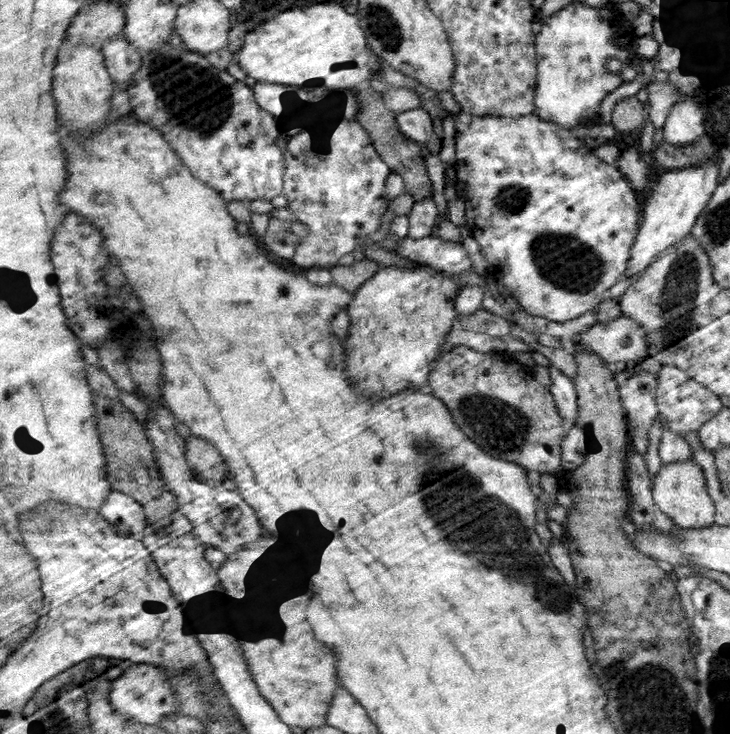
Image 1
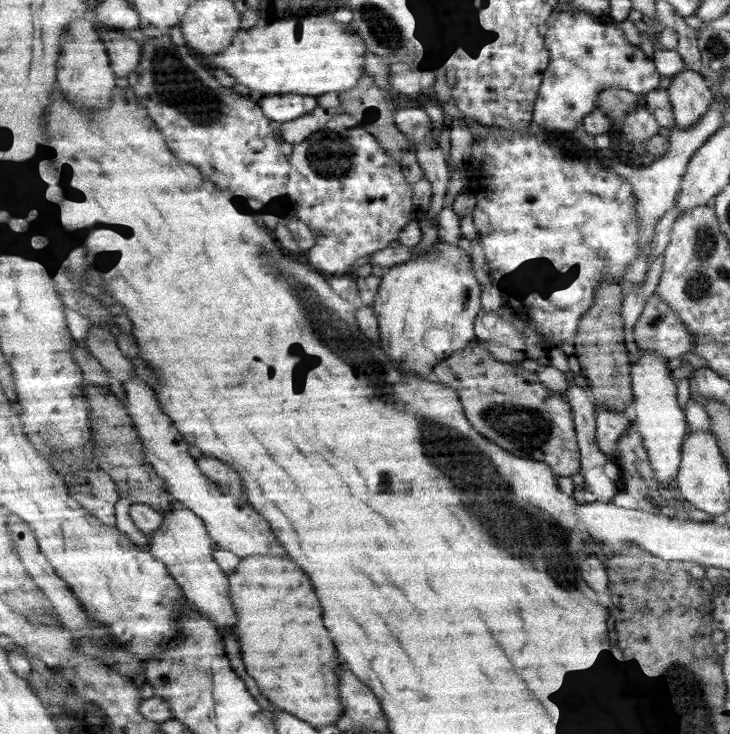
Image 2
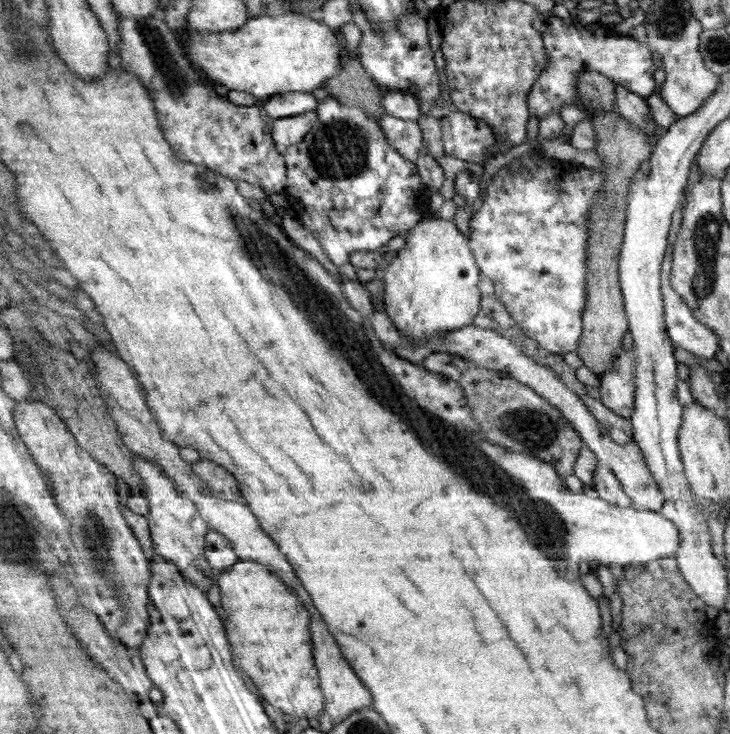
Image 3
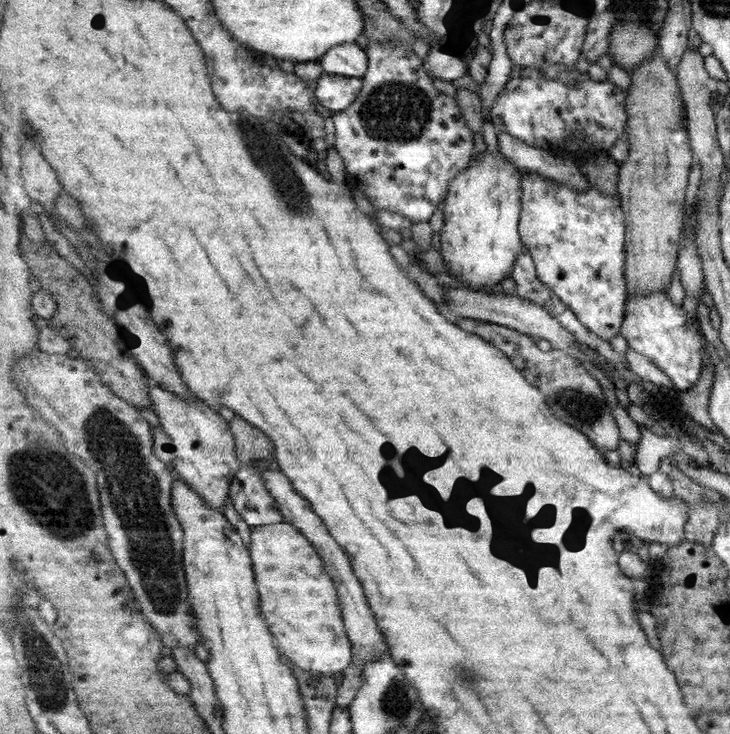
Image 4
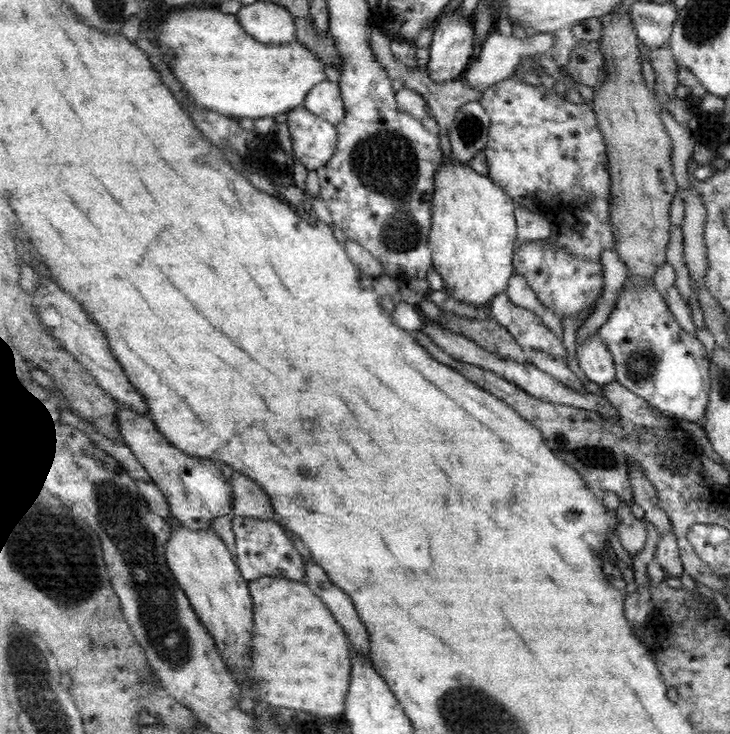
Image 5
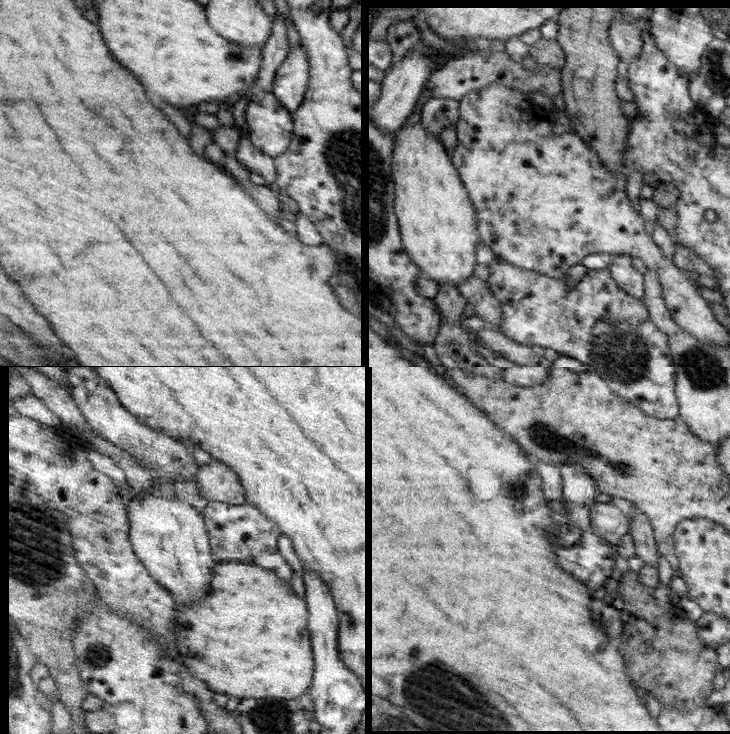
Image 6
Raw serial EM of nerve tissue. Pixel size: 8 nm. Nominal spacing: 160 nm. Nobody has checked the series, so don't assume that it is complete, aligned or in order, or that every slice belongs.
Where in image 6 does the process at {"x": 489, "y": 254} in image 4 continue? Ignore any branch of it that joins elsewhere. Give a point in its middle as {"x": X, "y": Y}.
{"x": 440, "y": 225}

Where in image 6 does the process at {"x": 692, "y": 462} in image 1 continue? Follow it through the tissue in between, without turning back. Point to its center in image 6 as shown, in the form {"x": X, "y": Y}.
{"x": 720, "y": 381}

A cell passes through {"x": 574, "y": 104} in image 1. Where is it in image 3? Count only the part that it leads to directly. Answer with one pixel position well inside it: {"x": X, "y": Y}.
{"x": 574, "y": 49}

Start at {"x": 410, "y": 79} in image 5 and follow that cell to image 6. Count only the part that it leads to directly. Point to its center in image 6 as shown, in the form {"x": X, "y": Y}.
{"x": 464, "y": 75}

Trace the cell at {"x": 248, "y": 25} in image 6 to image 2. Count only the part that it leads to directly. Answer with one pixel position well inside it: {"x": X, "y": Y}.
{"x": 211, "y": 24}

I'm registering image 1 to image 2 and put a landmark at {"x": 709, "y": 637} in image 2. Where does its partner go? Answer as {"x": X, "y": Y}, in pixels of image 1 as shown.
{"x": 685, "y": 640}

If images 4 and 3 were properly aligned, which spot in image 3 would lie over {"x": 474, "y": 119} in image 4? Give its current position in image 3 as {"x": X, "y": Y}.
{"x": 423, "y": 152}

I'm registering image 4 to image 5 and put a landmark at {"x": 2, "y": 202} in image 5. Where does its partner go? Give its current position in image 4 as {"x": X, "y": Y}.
{"x": 16, "y": 138}

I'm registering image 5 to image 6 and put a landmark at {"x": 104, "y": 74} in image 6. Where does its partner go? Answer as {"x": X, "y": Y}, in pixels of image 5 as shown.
{"x": 143, "y": 89}

